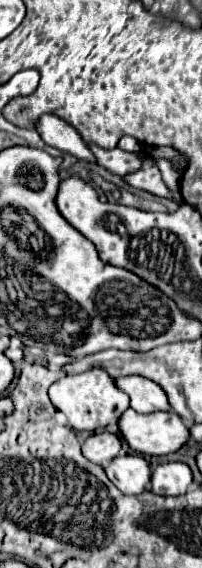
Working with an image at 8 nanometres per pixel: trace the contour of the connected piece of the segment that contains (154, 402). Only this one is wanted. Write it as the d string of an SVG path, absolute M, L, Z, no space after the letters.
M116 377L116 387L130 397L130 407L138 413L154 413L154 411L168 411L170 403L162 387L146 377Z

